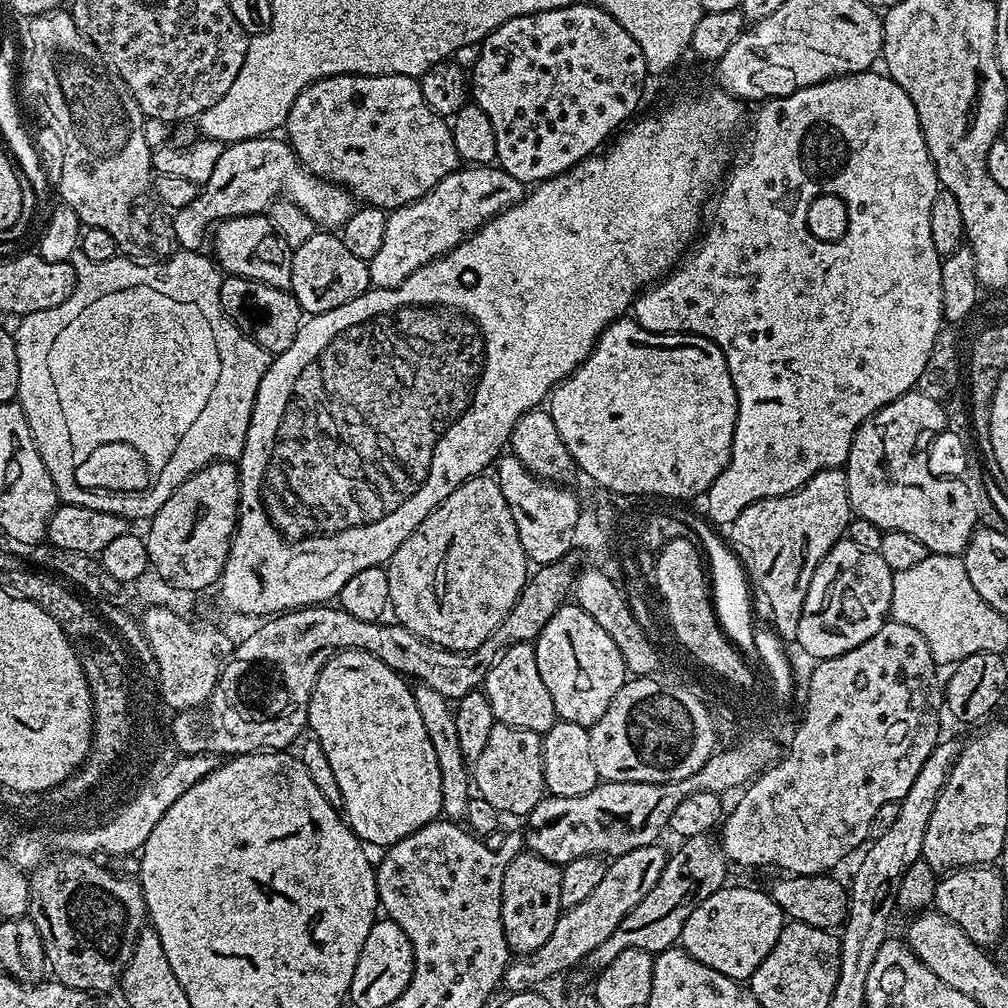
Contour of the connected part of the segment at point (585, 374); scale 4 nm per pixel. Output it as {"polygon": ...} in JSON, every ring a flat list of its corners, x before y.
{"polygon":[[621,318,609,324,607,330,597,338,590,355,565,380,553,388,552,395,546,401,546,411,554,418,554,426,558,426,558,434,562,434,562,442,572,455,573,465,579,471,581,468,593,480,591,482,593,485,609,488,610,491,620,492,629,498,673,496,676,500,688,500,691,496,703,497,728,464,736,425,736,391,722,350,705,336,679,332,651,332,636,323,635,319]]}

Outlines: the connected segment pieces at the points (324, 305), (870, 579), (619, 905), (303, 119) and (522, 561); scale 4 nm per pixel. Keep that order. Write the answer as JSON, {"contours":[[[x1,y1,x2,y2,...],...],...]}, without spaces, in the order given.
{"contours":[[[316,230,312,237,295,248,290,274,291,294,300,304,301,313,315,314,346,306,363,292,369,291,368,266,362,258,354,258,340,240,328,230]],[[847,538,838,541,814,570,814,578,810,578,795,643,816,662,862,646,889,619,892,573,879,552,862,550]],[[655,842,615,857,608,864,606,874,602,874,602,882,594,886,590,898,586,898,586,902,578,902,578,906,561,911,550,938,542,942,538,950,525,952,522,958,509,963,508,969,504,971,503,987,508,987,509,993,536,990,544,986,540,984,546,983,551,976,574,967,579,960,587,961,588,955,602,946,602,942,606,942,614,930,618,930,622,918,626,918,626,914,630,914,630,910,634,910,634,906,638,906,638,902,650,894,654,882,658,882,669,857,669,853,663,852,659,846]],[[327,76,312,84,307,84,302,90,302,94,298,94,298,98,294,98,294,106,290,106,286,136,292,149,296,151,297,158,315,176,320,176,323,180,330,180,333,184,347,188,357,201,363,202,365,205,385,210,401,208,422,198,427,192,434,190,434,186,438,186,438,182,442,182,442,178,446,178,462,164,458,150,454,148,454,138,449,121,434,110,430,110,430,106,426,106,426,98,422,98,420,81,414,76]],[[481,474,467,480,462,486,458,486,449,494,436,509,433,510,420,525,398,546,398,550,392,555,386,567,390,578,390,590,392,591,392,602,390,612,393,617,398,618,399,623,408,627,411,632,416,632,418,638,430,640,433,644,442,646,446,650,471,650,480,645,481,640,485,640,489,632,496,629,496,625,501,624,506,614,510,614,514,601,520,596,520,589,527,582,530,575,530,561,527,554,520,550,520,539,518,538,518,526,514,526,510,506,504,504,502,490,495,479]]]}

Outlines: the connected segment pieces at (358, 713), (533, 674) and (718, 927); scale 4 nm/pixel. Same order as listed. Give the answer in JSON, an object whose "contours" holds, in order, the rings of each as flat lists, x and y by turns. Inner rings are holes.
{"contours":[[[349,650,330,657,312,687,308,728,334,769,344,819,353,834,368,846,397,844,441,815,442,774,438,770,438,754,434,754,426,726,422,726,422,714,418,714,418,702,414,702,414,691,408,684,405,677,378,662,369,652]],[[515,644,507,648,490,666,482,691,490,702,490,710,494,710,494,718,506,726,543,734,557,722,550,690,546,690,546,682,542,682,542,674,538,674,538,658,532,644]],[[725,886,710,894,710,898,706,898,706,902,698,905,694,914,690,914,690,918,686,918,686,926,682,926,679,943,690,955,698,958,698,962,718,970,718,974,726,974,731,980,748,982,751,981,754,970,762,966,766,954,770,954,774,942,778,942,778,934,784,929,785,923,784,912,772,901,767,891,759,892,756,888]]]}

